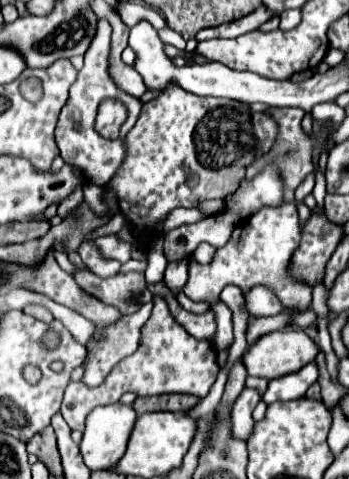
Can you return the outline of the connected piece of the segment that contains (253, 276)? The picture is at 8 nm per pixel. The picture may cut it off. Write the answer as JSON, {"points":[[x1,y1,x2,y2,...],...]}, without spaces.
{"points":[[295,203,265,207,249,217,247,223,233,229,229,243,217,251,211,265,191,261,189,281,183,291,193,301,207,301,215,305,219,301,219,293,227,285,237,285,243,293,245,289,253,289,253,285,269,285,269,289,277,293,281,305,305,311,311,305,313,287,305,285,305,281,293,281,293,277,289,277,289,257,293,257,297,243,301,243,301,231]]}

